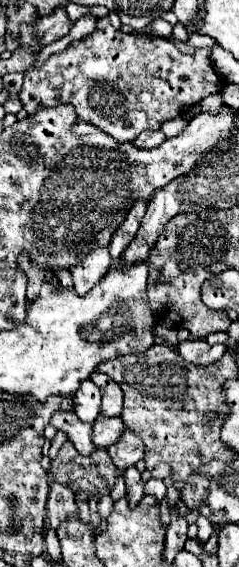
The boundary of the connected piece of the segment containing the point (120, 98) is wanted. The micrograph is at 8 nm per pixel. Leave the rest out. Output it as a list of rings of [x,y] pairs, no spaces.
[[[109,17],[97,19],[97,31],[81,41],[71,43],[67,49],[53,53],[43,65],[25,73],[23,87],[19,91],[19,99],[23,109],[29,115],[35,115],[39,109],[55,107],[61,103],[69,103],[79,113],[79,119],[101,127],[107,135],[111,135],[119,143],[133,141],[141,131],[161,129],[161,125],[173,117],[187,113],[193,105],[197,105],[203,97],[211,93],[219,93],[223,87],[223,79],[215,71],[211,59],[211,49],[201,47],[193,55],[187,55],[177,49],[173,41],[151,37],[151,35],[127,35],[111,25]]]

